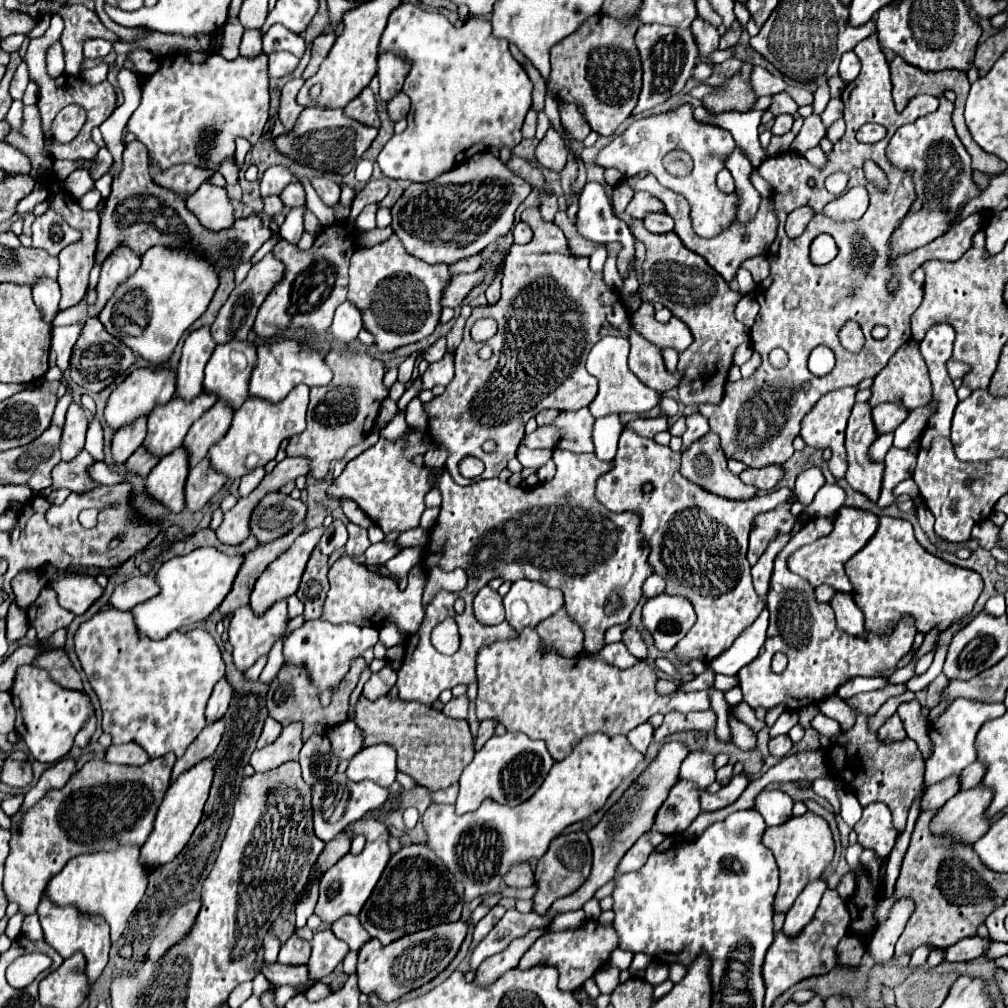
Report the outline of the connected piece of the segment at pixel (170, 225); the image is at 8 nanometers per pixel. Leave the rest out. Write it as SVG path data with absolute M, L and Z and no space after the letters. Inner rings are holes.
M131 141L125 145L123 167L113 177L113 189L107 197L107 205L101 215L95 263L103 265L103 261L121 245L127 245L137 255L143 255L147 249L159 245L167 249L191 251L205 259L209 265L213 265L217 271L237 269L241 263L247 263L271 235L273 231L265 227L257 215L235 219L235 223L223 231L211 231L203 227L201 221L187 209L183 199L177 199L173 191L157 185L151 179L145 145L139 141ZM157 221L159 227L155 225Z

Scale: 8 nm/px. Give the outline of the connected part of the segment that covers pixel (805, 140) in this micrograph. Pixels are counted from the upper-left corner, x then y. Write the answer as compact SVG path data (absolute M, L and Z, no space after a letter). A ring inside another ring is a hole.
M809 115L803 123L801 133L791 143L791 151L799 153L799 155L805 155L805 151L819 145L819 141L823 139L823 133L825 133L825 125L821 123L821 117L819 115Z

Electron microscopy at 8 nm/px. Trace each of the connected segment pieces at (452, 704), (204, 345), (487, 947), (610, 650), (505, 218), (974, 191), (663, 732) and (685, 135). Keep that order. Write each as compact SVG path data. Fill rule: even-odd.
M453 697L445 707L443 707L443 713L447 717L457 717L457 719L465 719L467 717L467 697Z
M209 327L193 331L183 343L183 355L177 367L177 397L183 401L195 399L203 391L203 369L215 349Z
M507 911L503 919L491 929L491 933L471 951L471 971L479 967L479 963L499 951L503 951L513 939L527 935L529 929L543 929L545 923L549 923L549 917L537 915L535 911L531 913L519 913L519 911Z
M623 643L605 645L599 653L589 655L589 657L591 657L591 659L601 659L601 661L605 661L607 665L613 665L613 667L617 667L617 669L629 669L629 667L633 667L633 665L639 663L639 659L633 657Z
M483 151L429 183L411 183L391 207L391 229L411 255L427 263L451 265L505 235L513 225L515 209L529 193L529 183Z
M939 95L939 109L897 129L887 147L887 159L897 169L913 175L917 199L921 199L923 209L929 211L957 211L961 205L983 193L983 189L973 181L971 155L955 133L951 113L953 103L945 95Z
M713 709L709 711L693 711L693 713L667 713L661 727L655 729L653 741L661 741L667 735L679 731L711 731L715 729L717 715Z
M683 103L675 111L651 115L651 117L631 123L623 135L615 137L599 153L595 163L603 167L615 167L625 177L637 175L639 171L653 173L663 187L683 195L689 201L693 231L699 237L717 237L721 231L725 231L735 221L733 217L737 213L737 195L735 193L727 195L719 191L715 185L715 175L725 167L725 159L733 153L733 149L735 149L735 139L727 129L713 125L713 123L697 121L693 117L693 105ZM673 149L681 149L691 155L693 159L691 175L675 177L667 173L667 169L663 167L663 157Z

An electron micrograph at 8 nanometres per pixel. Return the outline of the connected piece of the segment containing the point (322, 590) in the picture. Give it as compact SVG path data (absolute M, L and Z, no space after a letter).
M315 547L297 593L297 597L305 601L305 613L303 613L305 619L317 619L321 615L321 603L325 601L325 595L329 591L327 571L329 571L327 557Z

